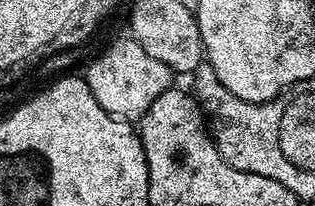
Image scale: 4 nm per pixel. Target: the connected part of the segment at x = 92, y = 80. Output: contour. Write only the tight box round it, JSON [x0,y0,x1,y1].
[86,35,174,119]

